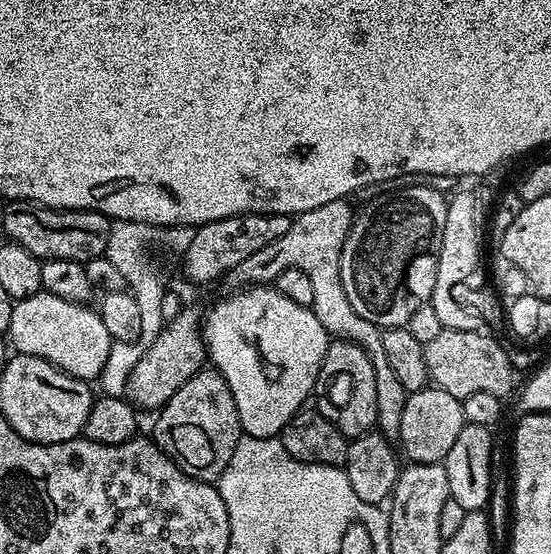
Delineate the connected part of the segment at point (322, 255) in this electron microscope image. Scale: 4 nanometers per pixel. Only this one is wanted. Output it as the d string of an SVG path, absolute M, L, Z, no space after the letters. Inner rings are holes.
M348 199L326 201L326 205L318 205L316 209L310 209L306 213L295 216L290 229L286 229L286 233L282 233L282 237L278 237L278 241L265 245L264 248L258 249L258 253L246 257L246 261L242 261L242 265L238 265L231 271L230 279L233 279L236 285L272 285L275 284L278 273L282 273L282 269L290 269L291 267L302 269L302 273L306 273L306 277L310 277L310 282L313 285L314 301L312 302L312 307L315 310L318 321L322 321L325 332L337 339L348 339L351 343L358 344L372 358L376 384L378 385L378 417L376 422L379 430L385 436L396 437L400 433L402 409L406 405L409 392L404 390L402 381L398 381L398 377L394 377L394 369L390 369L390 365L386 361L386 353L382 349L381 328L374 326L370 321L366 321L366 317L362 317L357 313L354 305L350 305L350 297L346 297L346 288L342 286L342 269L340 268L342 245L350 233L354 218L354 207L351 207L350 204L351 202Z

